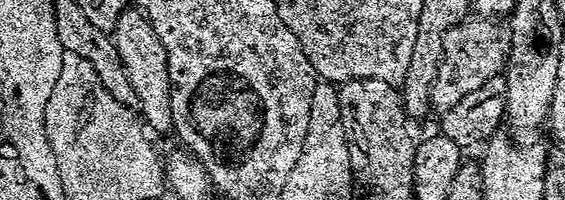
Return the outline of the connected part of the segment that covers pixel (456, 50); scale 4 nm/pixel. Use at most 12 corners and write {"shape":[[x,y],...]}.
{"shape":[[451,30],[432,106],[454,110],[505,73],[500,30]]}

